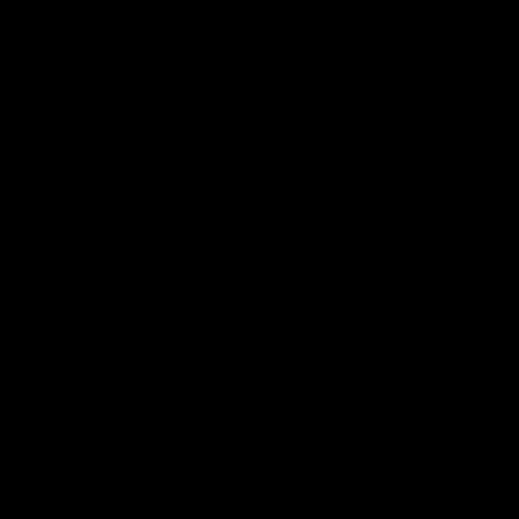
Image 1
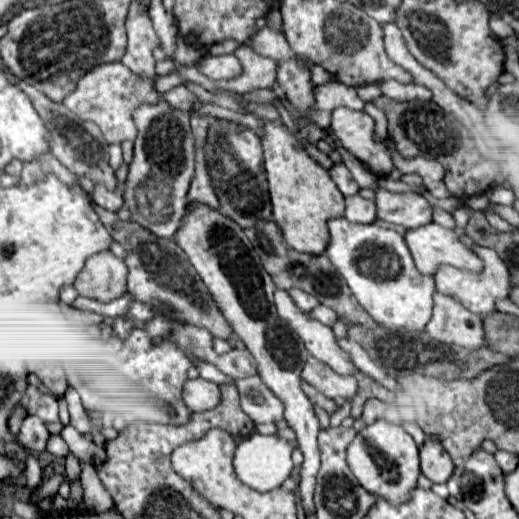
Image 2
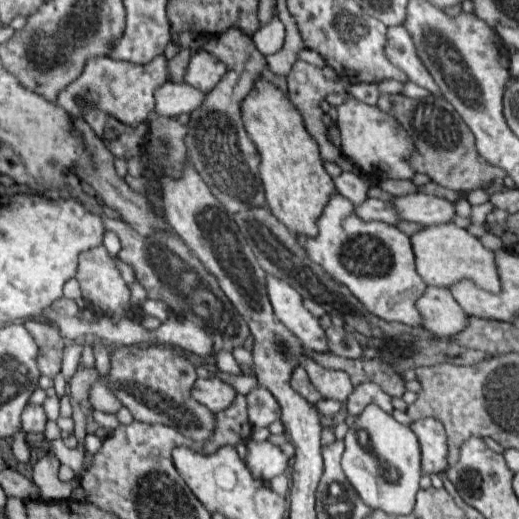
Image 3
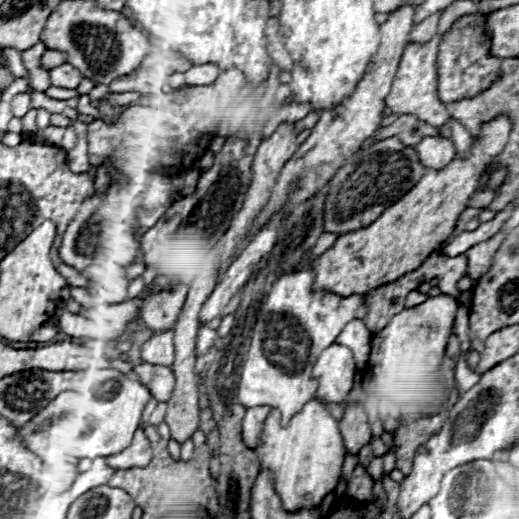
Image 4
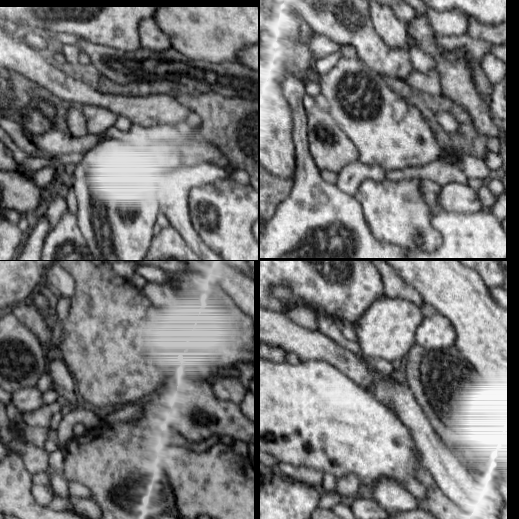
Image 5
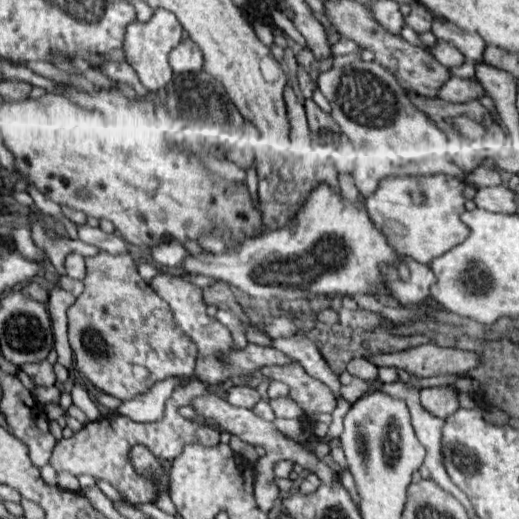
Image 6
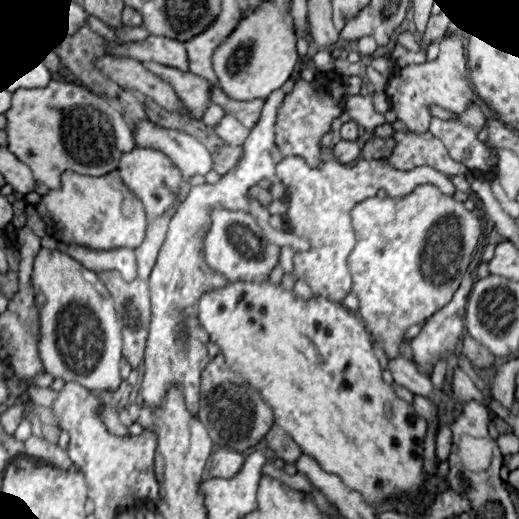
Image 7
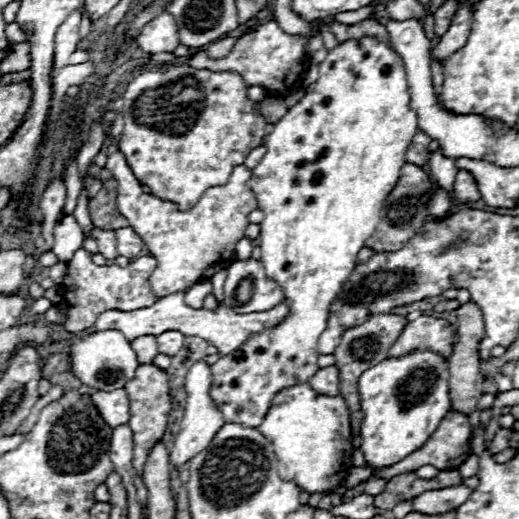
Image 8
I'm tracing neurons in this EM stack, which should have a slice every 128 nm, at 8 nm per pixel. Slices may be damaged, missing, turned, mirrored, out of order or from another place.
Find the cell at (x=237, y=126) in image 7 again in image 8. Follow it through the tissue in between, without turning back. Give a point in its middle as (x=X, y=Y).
(x=169, y=343)

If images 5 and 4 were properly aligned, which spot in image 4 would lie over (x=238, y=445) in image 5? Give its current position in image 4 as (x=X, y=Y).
(x=68, y=292)

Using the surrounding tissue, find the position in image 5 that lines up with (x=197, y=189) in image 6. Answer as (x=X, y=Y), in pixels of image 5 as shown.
(x=436, y=451)

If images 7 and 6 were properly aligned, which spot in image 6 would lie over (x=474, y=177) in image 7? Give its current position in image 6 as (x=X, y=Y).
(x=116, y=423)

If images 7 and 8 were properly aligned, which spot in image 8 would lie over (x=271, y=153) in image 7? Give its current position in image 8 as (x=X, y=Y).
(x=161, y=305)

